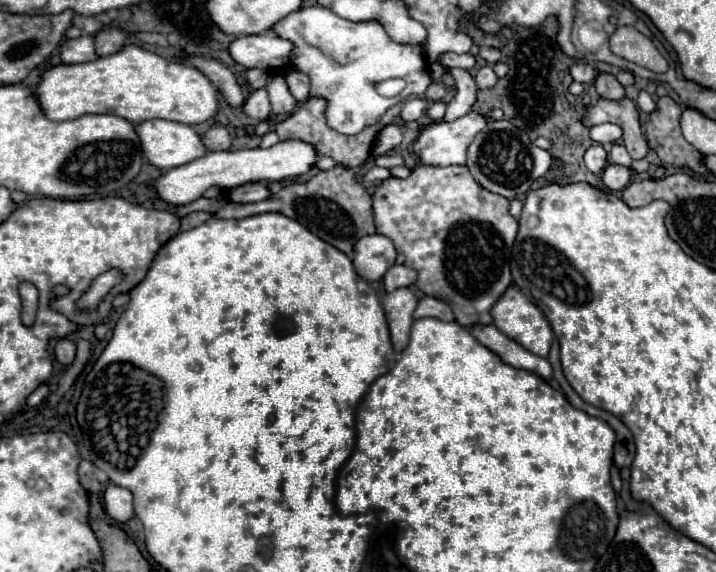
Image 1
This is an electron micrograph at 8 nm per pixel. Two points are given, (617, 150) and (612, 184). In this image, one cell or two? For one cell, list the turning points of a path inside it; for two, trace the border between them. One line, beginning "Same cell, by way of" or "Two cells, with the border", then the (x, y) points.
Two cells, with the border (610, 163), (615, 163), (624, 167), (628, 167), (628, 169), (631, 169)

